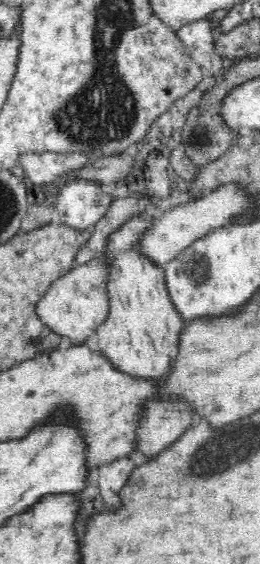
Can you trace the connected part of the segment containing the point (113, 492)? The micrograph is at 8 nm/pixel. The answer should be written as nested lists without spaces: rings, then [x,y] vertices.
[[[127,456],[114,459],[109,463],[99,464],[96,467],[95,472],[97,473],[100,494],[106,505],[111,507],[113,511],[119,511],[123,507],[119,493],[125,487],[135,467],[133,458]]]

